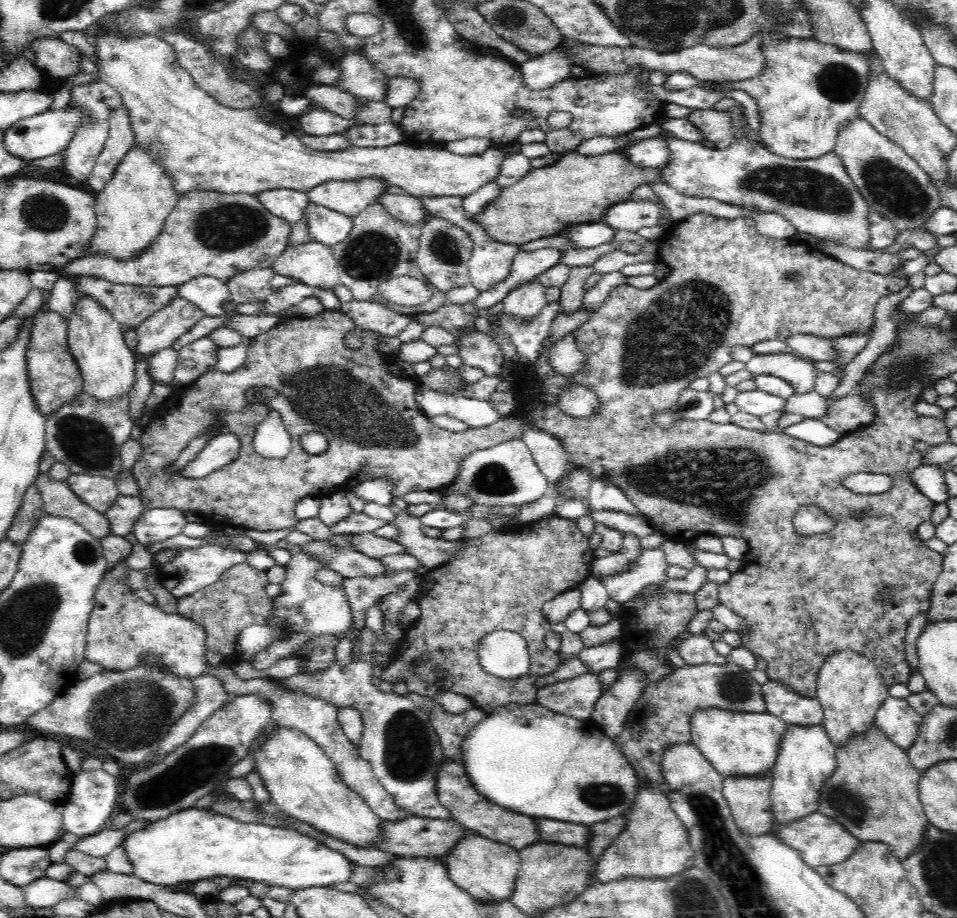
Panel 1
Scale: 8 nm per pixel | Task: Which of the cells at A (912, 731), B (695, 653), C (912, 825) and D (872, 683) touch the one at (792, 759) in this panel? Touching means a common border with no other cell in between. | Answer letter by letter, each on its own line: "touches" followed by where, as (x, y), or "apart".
A: apart
B: apart
C: touches (827, 778)
D: touches (828, 735)

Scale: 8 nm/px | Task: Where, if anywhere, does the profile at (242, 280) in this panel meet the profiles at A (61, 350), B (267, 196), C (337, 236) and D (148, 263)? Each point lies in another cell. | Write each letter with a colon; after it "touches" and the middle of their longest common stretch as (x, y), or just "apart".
A: apart
B: apart
C: apart
D: touches (246, 270)

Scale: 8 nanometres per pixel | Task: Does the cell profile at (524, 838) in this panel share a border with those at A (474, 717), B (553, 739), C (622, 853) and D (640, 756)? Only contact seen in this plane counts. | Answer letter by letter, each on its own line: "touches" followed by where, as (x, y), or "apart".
A: touches (452, 759)
B: touches (487, 798)
C: apart
D: apart

